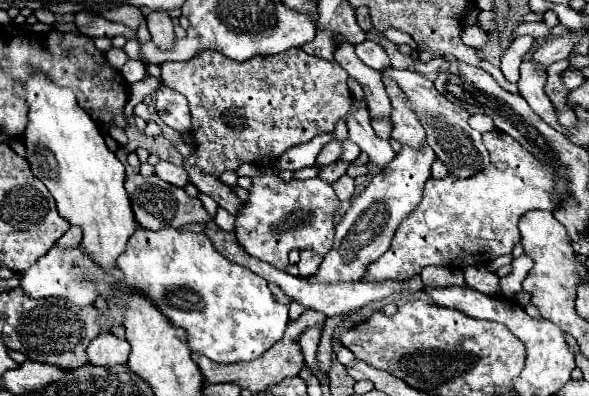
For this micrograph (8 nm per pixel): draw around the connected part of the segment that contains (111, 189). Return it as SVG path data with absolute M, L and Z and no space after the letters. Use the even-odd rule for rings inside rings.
M36 71L26 85L16 83L16 91L24 93L30 107L24 145L32 173L56 199L60 217L82 229L80 249L98 267L120 279L116 259L126 251L128 239L140 229L124 191L124 165L108 151L88 113L76 107L76 97L70 89L52 85L44 73Z

